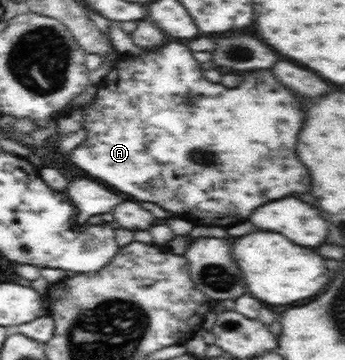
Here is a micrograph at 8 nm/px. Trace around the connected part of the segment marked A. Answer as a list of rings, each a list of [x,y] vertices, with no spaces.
[[[169,43],[153,53],[143,55],[141,59],[139,57],[119,57],[115,61],[113,69],[109,71],[103,87],[95,96],[97,99],[95,99],[93,107],[85,109],[85,117],[83,117],[85,118],[83,127],[87,129],[87,141],[71,153],[71,161],[79,169],[83,169],[89,177],[107,181],[137,201],[157,203],[159,207],[163,207],[167,211],[175,211],[183,219],[187,219],[195,225],[213,225],[215,217],[217,219],[225,219],[225,217],[245,219],[259,207],[259,203],[283,199],[291,193],[299,193],[299,195],[309,193],[309,173],[305,173],[305,167],[301,165],[301,161],[297,161],[297,151],[293,149],[293,145],[297,145],[297,133],[301,133],[301,109],[297,109],[297,97],[291,93],[291,89],[279,85],[279,81],[273,77],[273,73],[269,69],[251,71],[251,73],[243,75],[243,83],[239,87],[227,89],[227,87],[211,83],[203,77],[199,63],[195,61],[195,57],[191,55],[191,51],[185,45]]]

